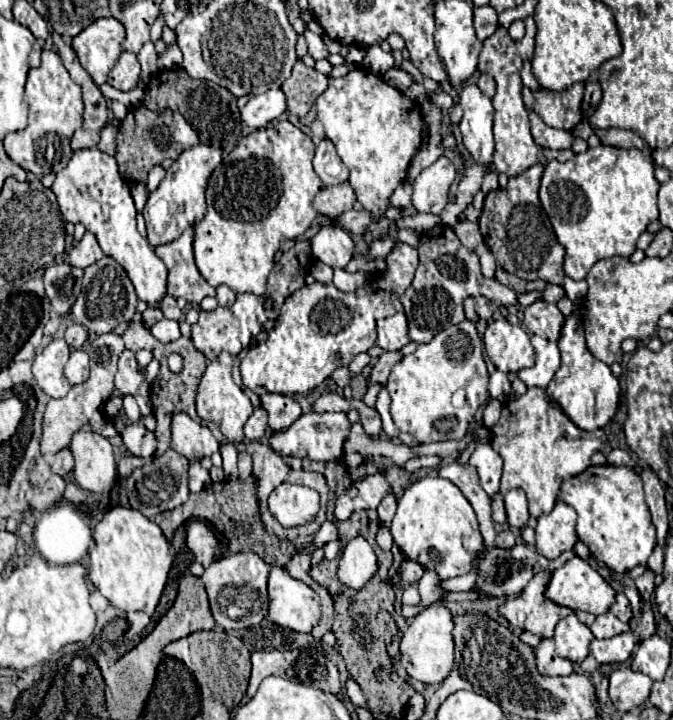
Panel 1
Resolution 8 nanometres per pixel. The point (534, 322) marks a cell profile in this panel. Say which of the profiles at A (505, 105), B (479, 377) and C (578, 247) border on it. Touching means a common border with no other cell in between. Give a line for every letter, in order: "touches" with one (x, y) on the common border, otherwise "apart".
A: apart
B: apart
C: apart

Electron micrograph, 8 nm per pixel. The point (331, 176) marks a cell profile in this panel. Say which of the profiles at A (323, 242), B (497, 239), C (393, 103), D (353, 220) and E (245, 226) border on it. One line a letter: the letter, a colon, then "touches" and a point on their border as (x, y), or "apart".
A: apart
B: apart
C: touches (339, 156)
D: apart
E: touches (313, 166)

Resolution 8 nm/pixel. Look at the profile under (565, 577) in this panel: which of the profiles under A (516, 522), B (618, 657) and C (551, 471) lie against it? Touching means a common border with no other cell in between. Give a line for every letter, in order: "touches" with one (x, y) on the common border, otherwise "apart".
A: apart
B: apart
C: apart

